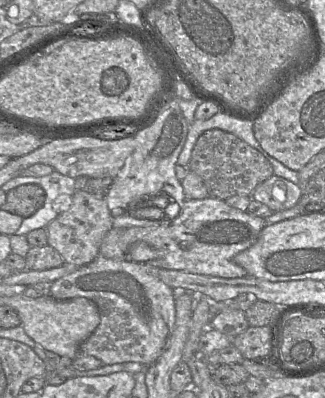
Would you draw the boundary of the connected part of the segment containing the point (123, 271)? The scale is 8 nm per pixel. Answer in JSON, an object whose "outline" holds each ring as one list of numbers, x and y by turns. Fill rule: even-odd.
{"outline":[[98,255,89,264,51,283,50,295,57,300,84,297,93,301,99,309,100,323,94,332,81,343,80,353,93,356,105,365,138,362,151,365,163,351,175,324,175,291,163,283,155,272,159,269,148,262,130,259,116,260]]}

